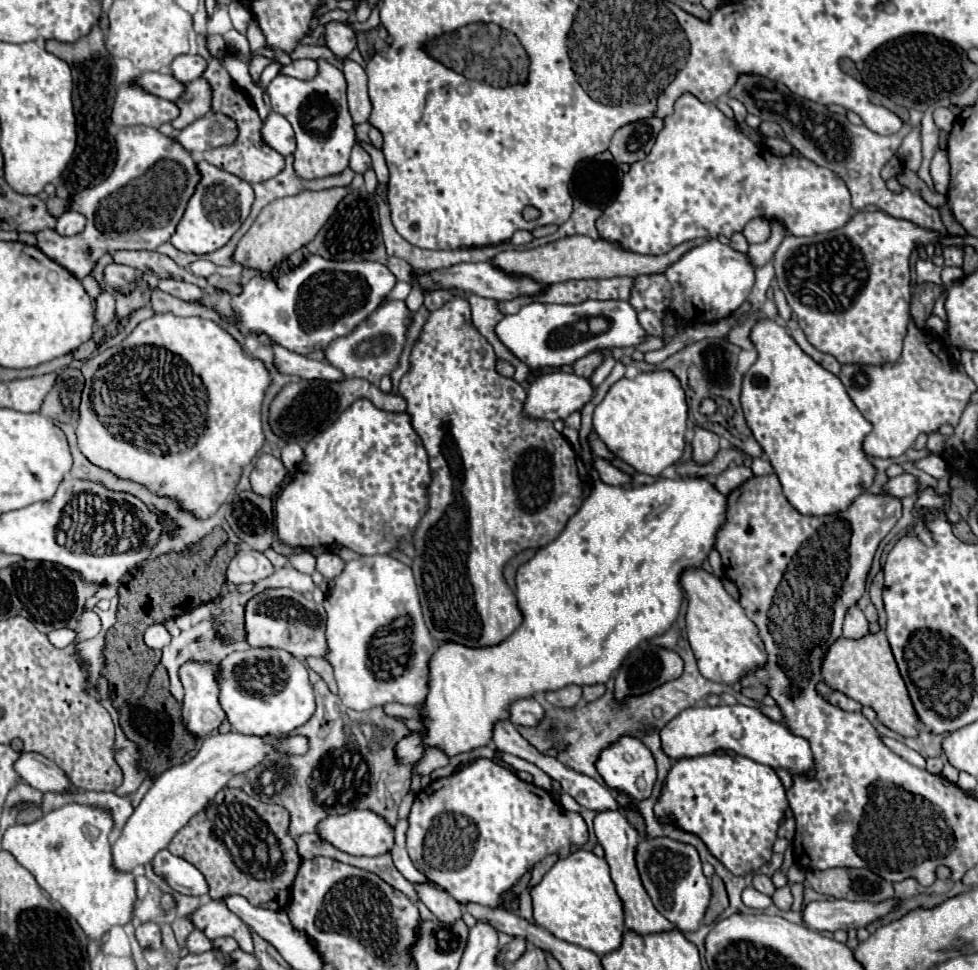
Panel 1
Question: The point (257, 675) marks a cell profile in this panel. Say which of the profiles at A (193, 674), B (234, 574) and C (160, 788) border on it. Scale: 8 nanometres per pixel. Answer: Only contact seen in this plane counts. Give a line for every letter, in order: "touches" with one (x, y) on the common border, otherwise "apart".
A: touches (219, 692)
B: apart
C: touches (259, 736)

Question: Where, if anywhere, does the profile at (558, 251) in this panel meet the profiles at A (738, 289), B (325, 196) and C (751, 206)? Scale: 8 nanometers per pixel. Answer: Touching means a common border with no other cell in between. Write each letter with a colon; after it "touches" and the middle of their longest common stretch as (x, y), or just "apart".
A: touches (671, 263)
B: apart
C: touches (648, 253)

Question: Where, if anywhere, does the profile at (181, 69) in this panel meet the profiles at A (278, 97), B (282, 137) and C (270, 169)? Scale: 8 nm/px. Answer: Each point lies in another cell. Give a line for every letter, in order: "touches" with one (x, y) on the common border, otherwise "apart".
A: apart
B: apart
C: touches (206, 67)

